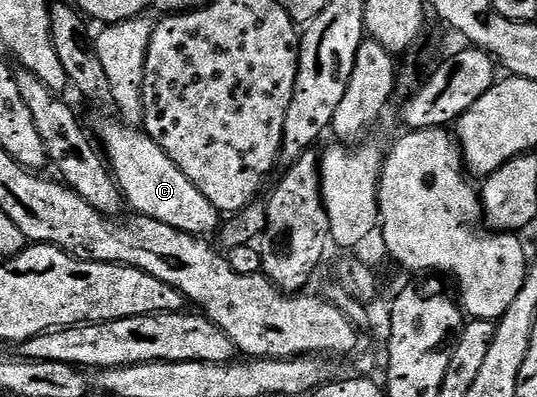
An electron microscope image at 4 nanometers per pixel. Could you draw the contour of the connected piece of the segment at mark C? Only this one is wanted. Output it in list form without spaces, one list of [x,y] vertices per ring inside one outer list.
[[[115,121],[104,124],[98,135],[106,146],[104,155],[118,188],[122,190],[123,200],[129,206],[131,203],[137,214],[164,221],[164,225],[172,225],[172,229],[199,237],[209,236],[209,231],[219,230],[220,213],[212,201],[208,201],[208,197],[204,197],[204,193],[200,193],[200,189],[196,189],[196,185],[192,185],[192,181],[188,181],[180,169],[176,169],[168,153],[164,153],[164,149],[160,149],[160,145],[156,145],[156,141],[152,141],[145,130]]]

